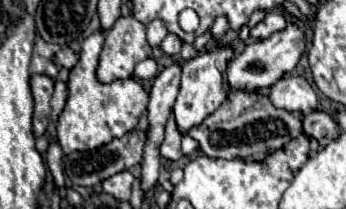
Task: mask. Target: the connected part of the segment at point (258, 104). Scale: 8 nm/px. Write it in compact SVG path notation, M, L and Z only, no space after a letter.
M232 90L230 98L214 114L210 114L200 126L190 130L190 136L200 142L200 148L206 156L228 160L260 160L300 134L304 134L304 130L300 130L300 120L296 116L286 110L274 108L272 102L268 102L268 96L242 90Z

